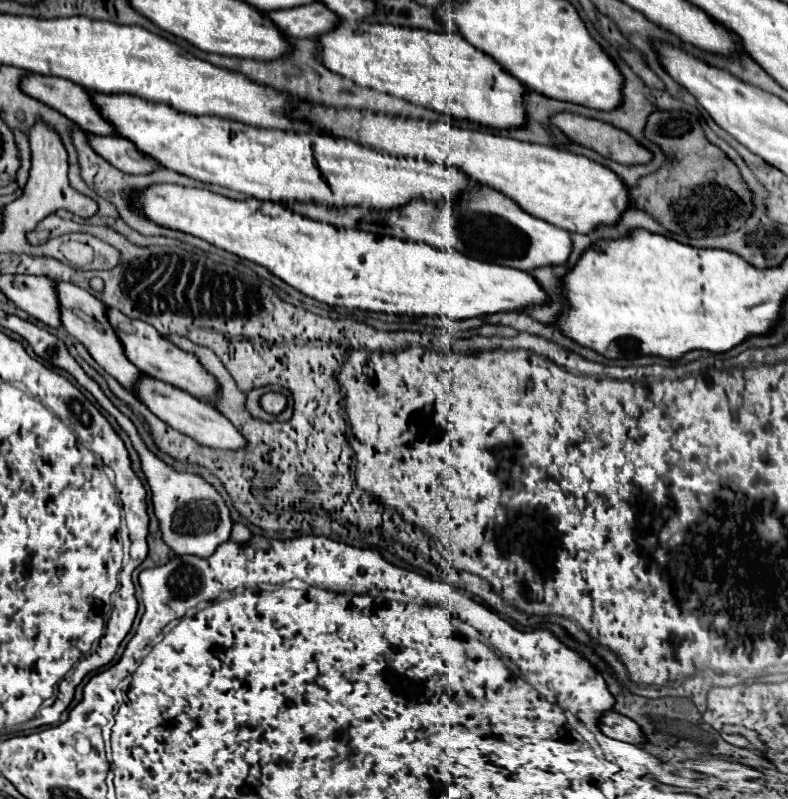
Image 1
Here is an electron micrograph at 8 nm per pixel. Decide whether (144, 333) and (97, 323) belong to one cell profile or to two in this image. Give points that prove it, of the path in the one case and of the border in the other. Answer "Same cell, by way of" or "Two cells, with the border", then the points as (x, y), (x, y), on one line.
Two cells, with the border (107, 308), (108, 322), (111, 323), (112, 330), (115, 330), (116, 336), (120, 339), (120, 344), (124, 349), (126, 358), (143, 374)

